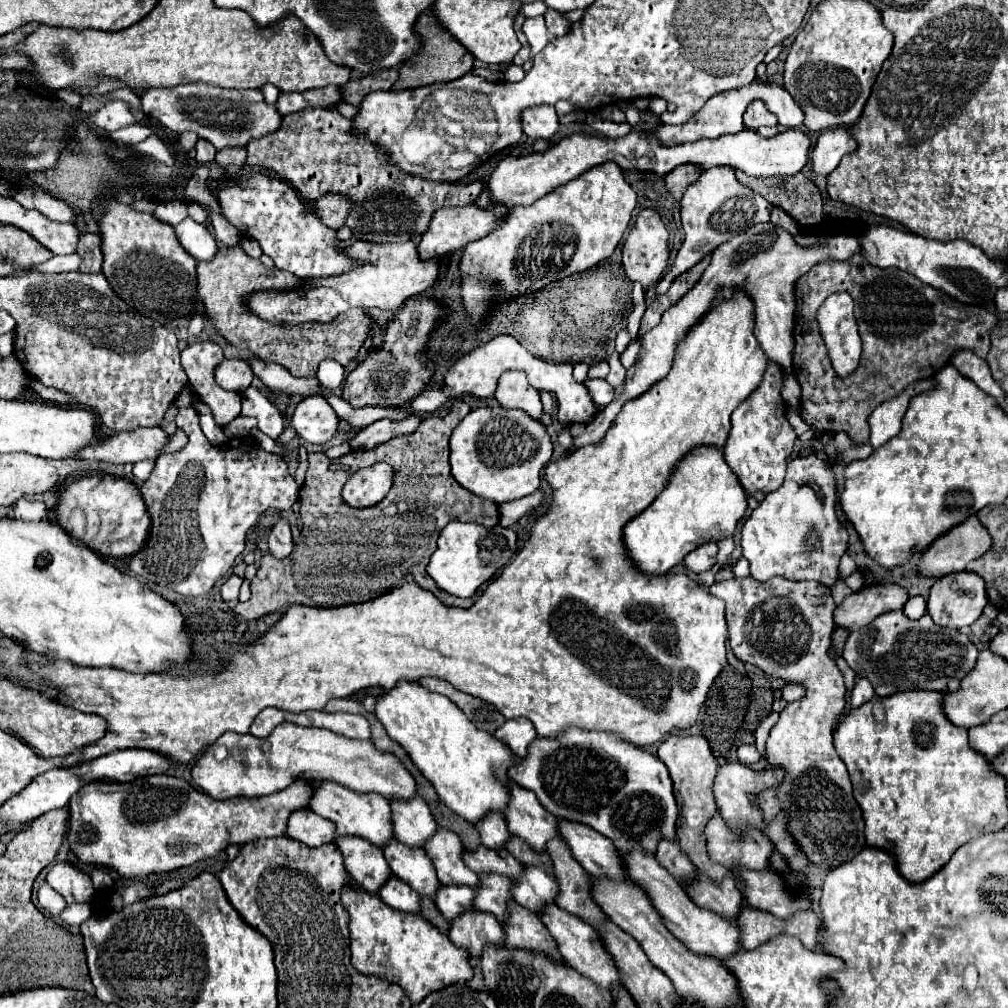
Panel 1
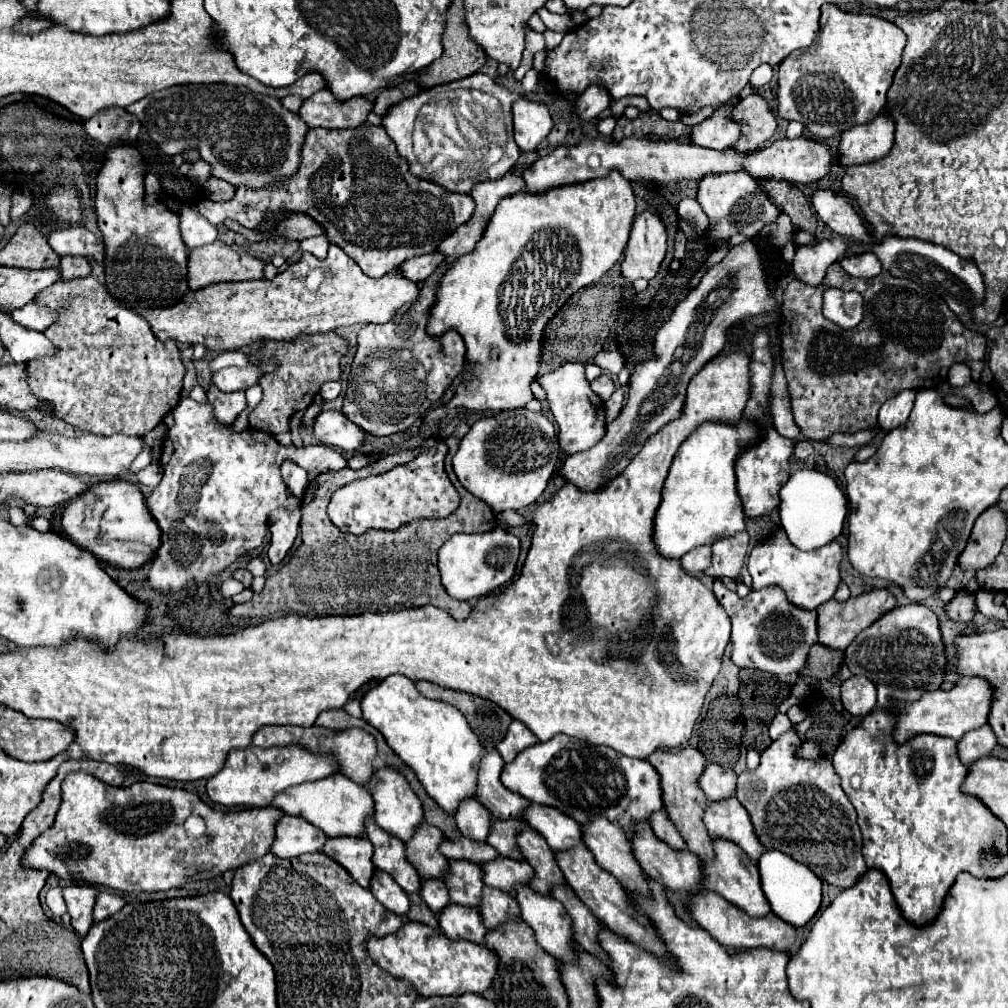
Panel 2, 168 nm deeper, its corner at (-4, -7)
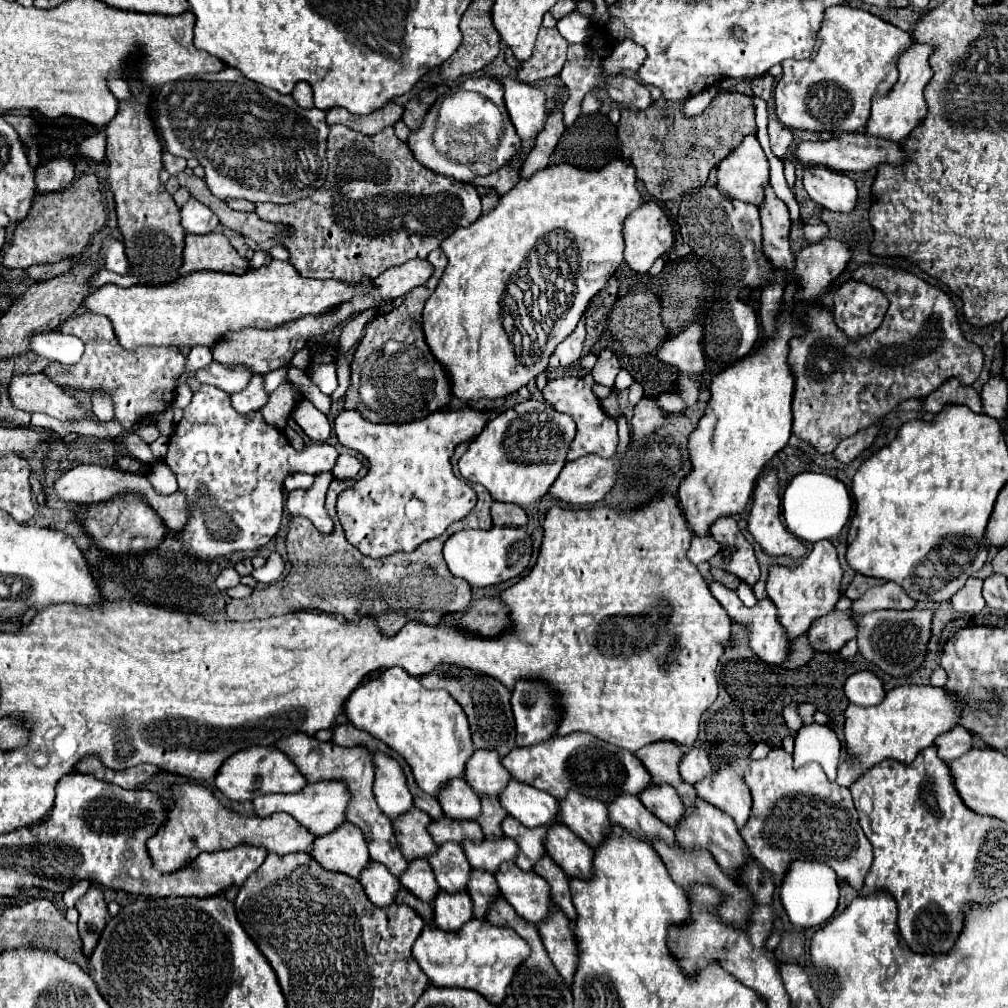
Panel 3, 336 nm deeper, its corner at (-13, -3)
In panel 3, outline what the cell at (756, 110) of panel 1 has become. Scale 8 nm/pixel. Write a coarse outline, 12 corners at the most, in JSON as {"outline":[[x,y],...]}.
{"outline":[[752,98],[624,108],[622,158],[656,200],[702,188],[744,136]]}

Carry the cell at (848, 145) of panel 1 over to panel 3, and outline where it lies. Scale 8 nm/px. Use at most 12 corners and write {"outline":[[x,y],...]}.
{"outline":[[930,44],[900,56],[900,78],[872,98],[866,134],[900,142],[926,118]]}

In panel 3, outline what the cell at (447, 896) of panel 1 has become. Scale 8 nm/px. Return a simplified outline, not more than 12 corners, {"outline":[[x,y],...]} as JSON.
{"outline":[[426,858],[408,862],[398,880],[432,902],[440,890]]}

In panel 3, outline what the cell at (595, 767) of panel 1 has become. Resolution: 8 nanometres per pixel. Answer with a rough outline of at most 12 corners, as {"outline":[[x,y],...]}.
{"outline":[[586,732],[514,748],[502,766],[562,800],[608,802],[650,774]]}

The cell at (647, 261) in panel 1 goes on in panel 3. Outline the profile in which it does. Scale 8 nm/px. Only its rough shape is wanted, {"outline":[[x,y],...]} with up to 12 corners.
{"outline":[[654,200],[626,218],[624,260],[646,274],[672,248]]}

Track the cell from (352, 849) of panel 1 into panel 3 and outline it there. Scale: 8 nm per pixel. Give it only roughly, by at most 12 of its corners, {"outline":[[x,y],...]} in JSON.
{"outline":[[350,822],[316,838],[310,856],[322,868],[358,878],[370,862]]}

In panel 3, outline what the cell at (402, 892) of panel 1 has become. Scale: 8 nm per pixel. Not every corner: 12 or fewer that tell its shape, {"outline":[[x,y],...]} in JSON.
{"outline":[[368,862],[358,882],[374,906],[394,902],[400,882],[378,862]]}

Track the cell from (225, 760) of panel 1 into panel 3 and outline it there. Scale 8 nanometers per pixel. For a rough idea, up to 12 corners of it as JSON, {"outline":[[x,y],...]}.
{"outline":[[276,746],[232,754],[216,774],[230,800],[294,794],[306,778]]}

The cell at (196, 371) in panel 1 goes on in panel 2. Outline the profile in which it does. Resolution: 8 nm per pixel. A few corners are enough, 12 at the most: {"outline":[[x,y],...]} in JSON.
{"outline":[[209,386],[215,418],[231,424],[245,408],[243,392],[225,394]]}

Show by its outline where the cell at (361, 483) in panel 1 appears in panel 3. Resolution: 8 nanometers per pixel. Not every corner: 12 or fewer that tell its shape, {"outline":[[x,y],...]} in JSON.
{"outline":[[342,410],[340,444],[372,464],[338,496],[364,556],[416,550],[468,516],[450,456],[488,414],[374,424]]}

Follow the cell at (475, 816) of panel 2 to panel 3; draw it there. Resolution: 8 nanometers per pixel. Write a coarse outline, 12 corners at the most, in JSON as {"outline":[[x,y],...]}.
{"outline":[[452,778],[436,798],[444,814],[476,820],[478,794]]}

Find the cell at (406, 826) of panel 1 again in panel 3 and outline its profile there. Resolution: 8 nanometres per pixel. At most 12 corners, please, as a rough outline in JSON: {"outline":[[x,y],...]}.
{"outline":[[374,754],[374,798],[388,818],[412,808],[400,764]]}

